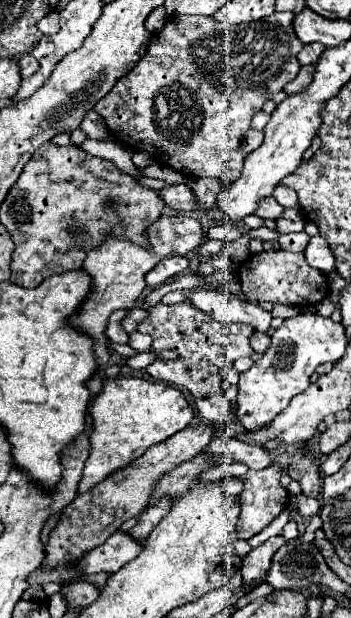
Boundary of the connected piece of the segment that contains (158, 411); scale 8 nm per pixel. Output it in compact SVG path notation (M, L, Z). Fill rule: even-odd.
M106 378L102 392L92 400L92 450L84 464L82 480L78 484L78 494L90 490L94 484L104 480L118 468L128 466L138 456L142 456L150 446L168 440L172 434L184 430L194 412L186 402L184 394L170 384L142 380L142 378Z

